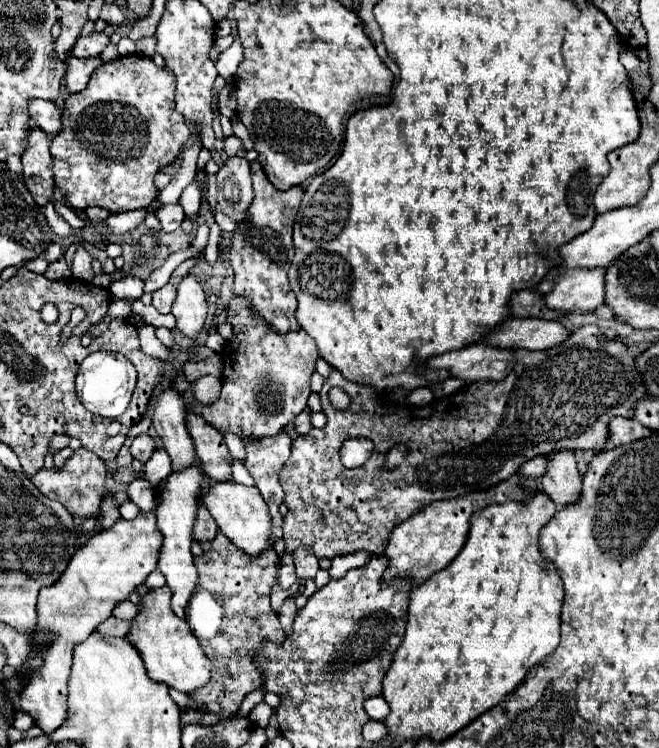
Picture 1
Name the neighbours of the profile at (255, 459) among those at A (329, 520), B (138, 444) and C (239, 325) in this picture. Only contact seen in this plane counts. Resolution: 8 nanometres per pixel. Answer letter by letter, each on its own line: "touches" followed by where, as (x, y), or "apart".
A: touches (280, 471)
B: apart
C: touches (262, 436)

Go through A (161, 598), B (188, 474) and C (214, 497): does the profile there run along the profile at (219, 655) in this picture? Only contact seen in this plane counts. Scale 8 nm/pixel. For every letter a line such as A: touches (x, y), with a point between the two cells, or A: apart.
A: touches (204, 654)
B: touches (194, 587)
C: touches (241, 548)

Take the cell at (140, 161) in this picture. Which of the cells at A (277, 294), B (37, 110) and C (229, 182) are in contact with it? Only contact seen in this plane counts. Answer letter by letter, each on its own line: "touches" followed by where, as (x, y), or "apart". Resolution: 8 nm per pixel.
A: apart
B: touches (61, 124)
C: apart

